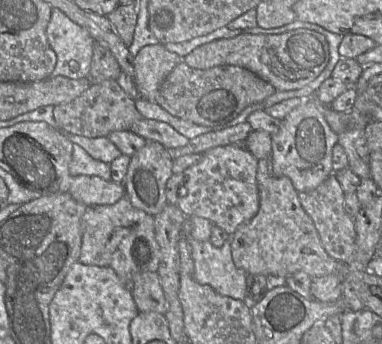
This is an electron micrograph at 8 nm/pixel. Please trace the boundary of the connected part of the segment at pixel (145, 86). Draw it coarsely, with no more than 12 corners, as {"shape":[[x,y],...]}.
{"shape":[[162,43],[134,58],[139,96],[155,101],[182,60]]}

